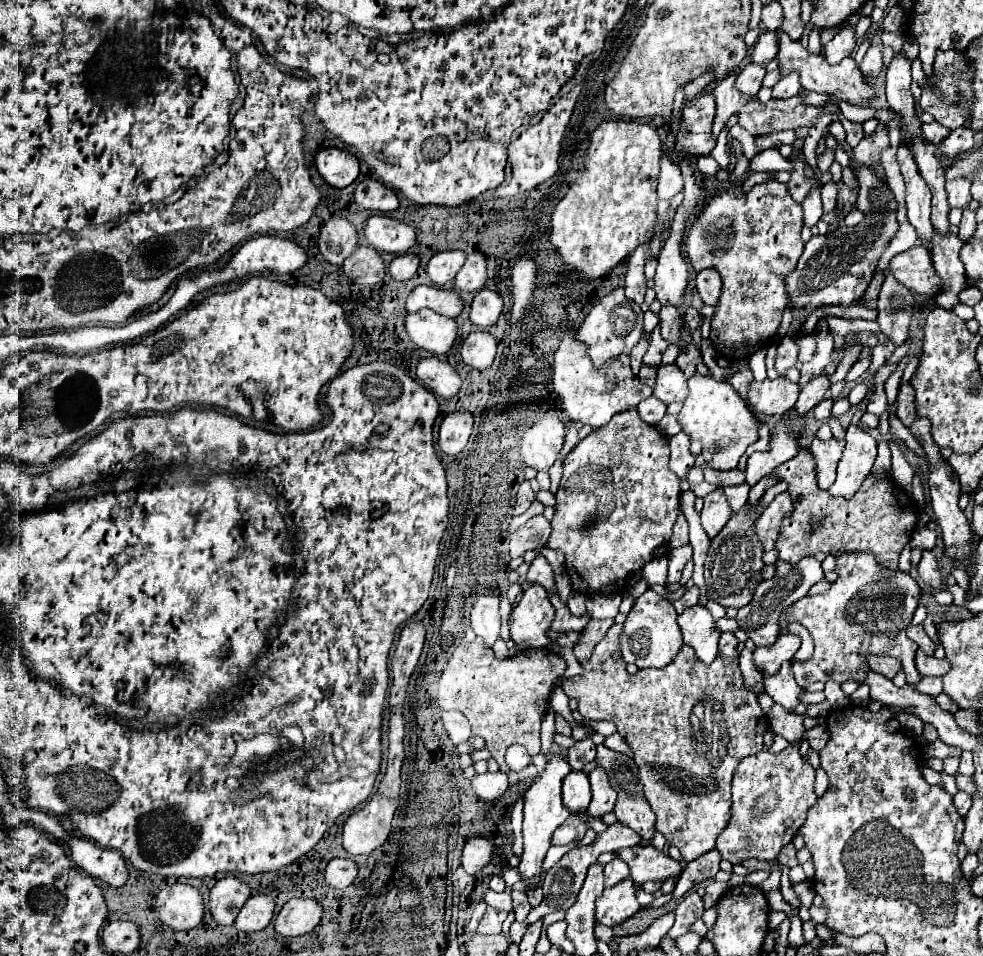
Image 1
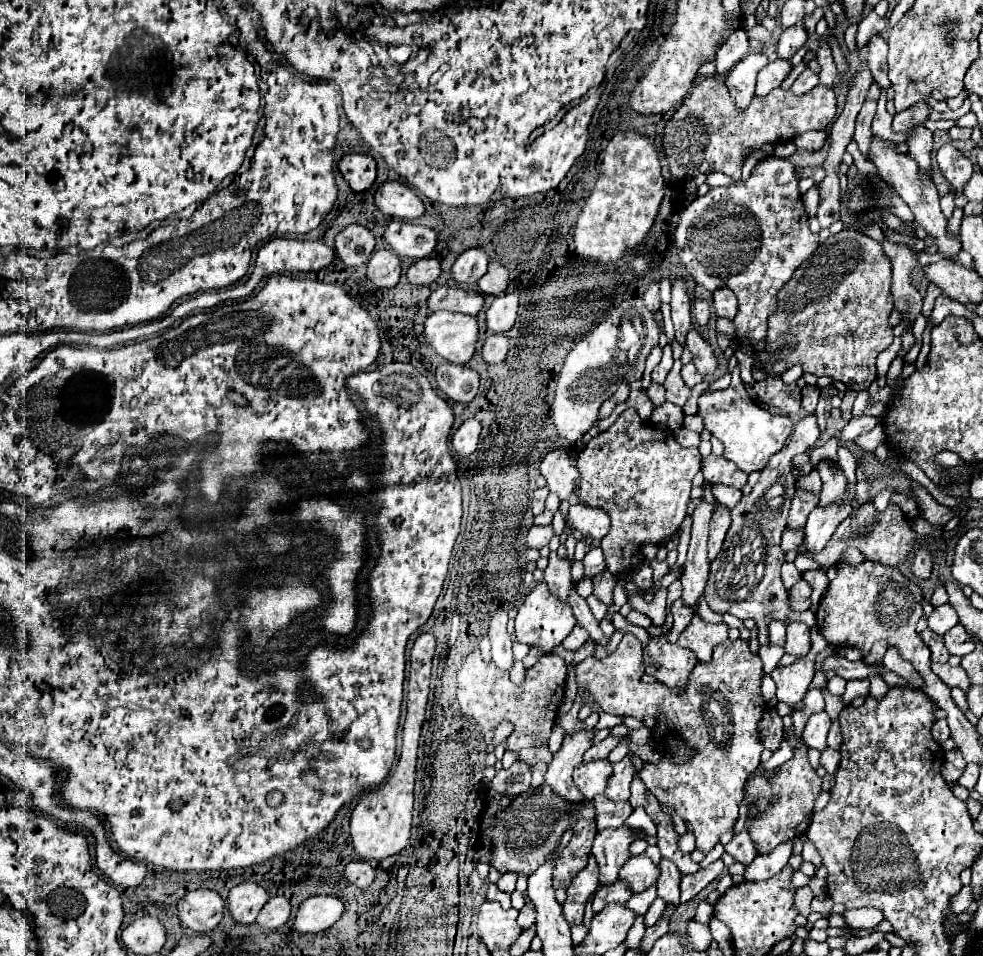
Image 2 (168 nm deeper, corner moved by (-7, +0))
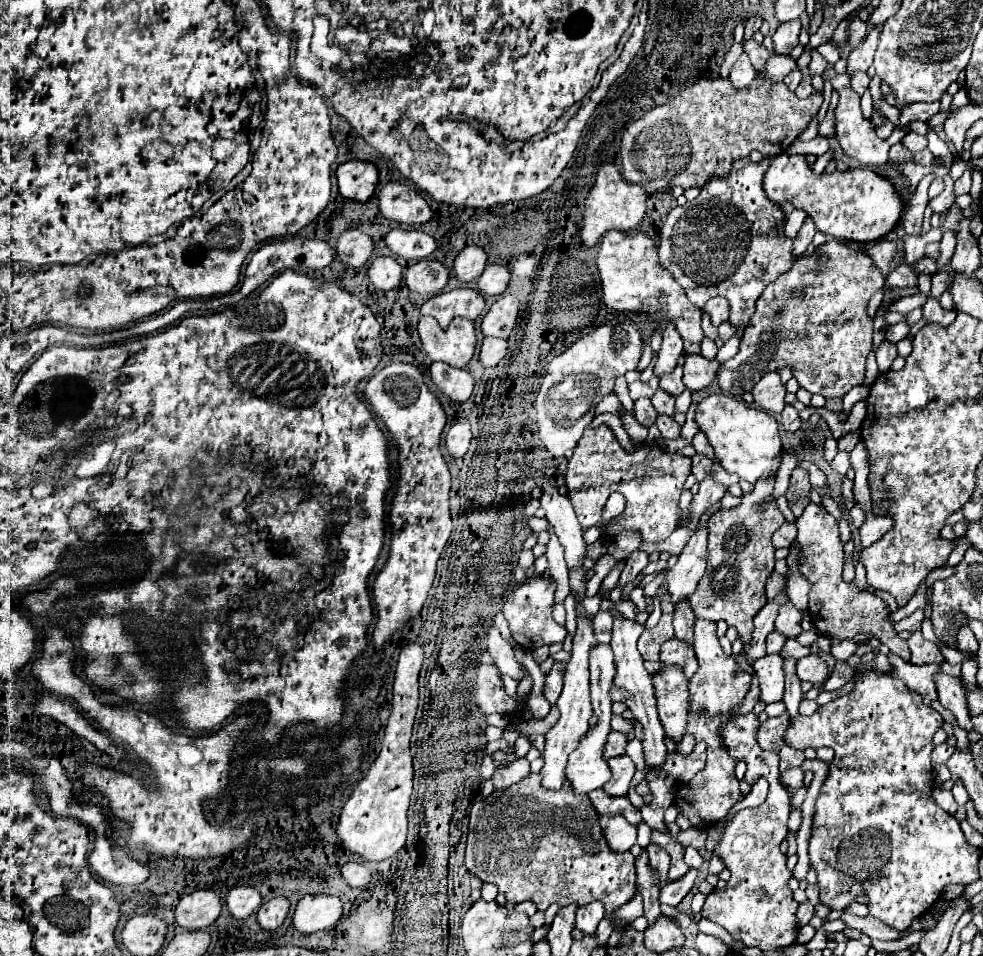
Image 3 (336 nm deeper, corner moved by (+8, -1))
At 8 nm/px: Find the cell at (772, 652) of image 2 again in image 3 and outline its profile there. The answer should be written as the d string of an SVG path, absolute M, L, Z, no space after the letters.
M789 638L784 644L780 654L784 659L791 657L798 660L806 655L809 655L809 653L810 647L801 645L794 638Z

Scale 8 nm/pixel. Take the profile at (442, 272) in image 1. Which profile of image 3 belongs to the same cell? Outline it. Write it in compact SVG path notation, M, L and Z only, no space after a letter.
M470 245L470 247L464 247L458 257L454 259L454 265L452 265L452 273L458 281L462 283L470 283L470 281L476 281L484 267L486 267L486 253L484 249L476 247L476 245Z

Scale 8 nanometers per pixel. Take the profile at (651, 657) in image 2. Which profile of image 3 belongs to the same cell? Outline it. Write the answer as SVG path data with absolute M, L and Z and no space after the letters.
M664 665L662 671L652 673L650 677L666 737L680 741L686 733L688 719L688 679L680 665Z

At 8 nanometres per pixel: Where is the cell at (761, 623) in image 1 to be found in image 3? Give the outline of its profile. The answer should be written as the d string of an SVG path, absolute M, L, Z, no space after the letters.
M772 631L766 639L766 653L780 653L782 645L784 645L784 635L780 635L778 631Z

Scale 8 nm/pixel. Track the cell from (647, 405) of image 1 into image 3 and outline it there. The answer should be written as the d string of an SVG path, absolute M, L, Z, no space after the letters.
M658 415L656 417L656 427L660 429L664 439L676 439L680 435L680 425L668 415Z

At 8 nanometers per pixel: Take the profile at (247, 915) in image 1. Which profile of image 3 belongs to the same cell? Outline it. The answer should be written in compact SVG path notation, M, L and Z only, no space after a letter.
M276 897L276 899L270 899L270 901L262 903L258 913L256 913L258 925L262 929L278 929L286 919L288 909L290 909L290 903L284 897Z

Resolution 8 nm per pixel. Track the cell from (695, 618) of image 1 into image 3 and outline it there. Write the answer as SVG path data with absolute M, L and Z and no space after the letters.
M668 639L662 643L662 649L660 649L660 661L668 663L668 665L680 665L686 673L686 677L690 679L696 669L698 669L698 661L696 661L696 655L694 655L694 649L692 645L684 643L682 639Z

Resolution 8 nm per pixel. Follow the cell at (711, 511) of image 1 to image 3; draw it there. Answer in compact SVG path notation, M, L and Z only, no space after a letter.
M700 527L690 537L684 551L678 555L678 563L666 573L668 591L674 593L672 603L688 599L696 589L696 583L700 581L706 569L706 545L708 545L708 531L706 527Z

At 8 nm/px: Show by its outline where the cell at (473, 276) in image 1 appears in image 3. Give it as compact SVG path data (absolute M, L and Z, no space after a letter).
M486 265L484 273L476 281L476 287L484 297L492 297L504 293L508 281L510 281L510 271L504 265Z

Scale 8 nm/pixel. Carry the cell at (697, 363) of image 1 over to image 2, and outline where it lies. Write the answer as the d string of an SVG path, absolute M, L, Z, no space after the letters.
M689 362L689 364L683 366L681 376L683 376L683 380L685 380L685 384L687 384L689 388L693 388L693 386L699 384L699 382L703 382L703 376L699 376L699 372L697 372L697 368L695 368L693 362Z

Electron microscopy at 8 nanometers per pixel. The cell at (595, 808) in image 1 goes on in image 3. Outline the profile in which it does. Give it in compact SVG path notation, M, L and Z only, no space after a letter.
M628 755L612 757L612 759L608 759L608 767L612 771L612 777L602 789L608 795L626 795L628 787L630 787L630 781L632 781L632 775L636 771L632 759Z

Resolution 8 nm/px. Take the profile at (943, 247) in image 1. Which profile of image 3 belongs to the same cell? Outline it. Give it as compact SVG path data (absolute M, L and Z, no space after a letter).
M832 65L826 69L824 75L832 81L834 89L836 89L838 95L840 95L840 101L838 101L838 107L836 107L836 137L838 137L838 141L840 141L840 147L844 149L844 153L846 153L852 161L856 161L856 163L860 163L860 165L874 165L874 167L884 169L884 167L886 167L886 161L888 161L888 149L890 149L894 143L898 143L902 139L907 132L907 127L903 130L895 129L893 134L891 134L891 139L879 138L878 135L874 133L874 125L872 125L868 119L864 119L864 115L862 115L862 111L860 111L860 97L852 91L852 87L850 87L850 77L848 77L848 75L838 75L838 73L834 73Z

